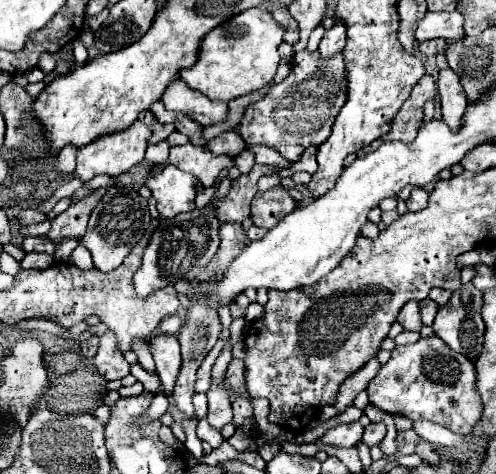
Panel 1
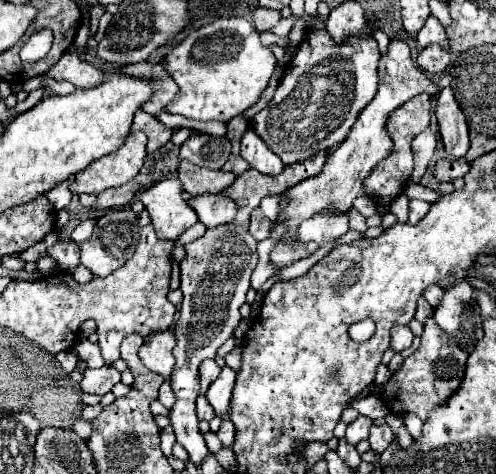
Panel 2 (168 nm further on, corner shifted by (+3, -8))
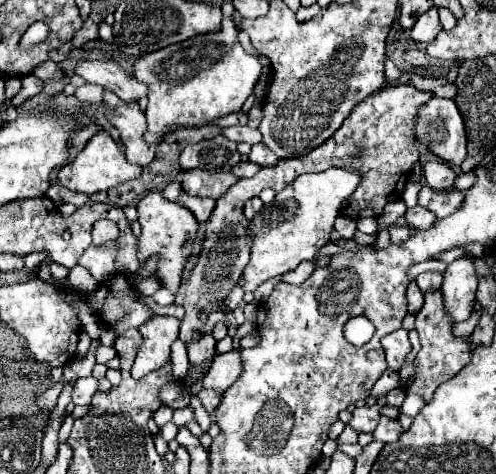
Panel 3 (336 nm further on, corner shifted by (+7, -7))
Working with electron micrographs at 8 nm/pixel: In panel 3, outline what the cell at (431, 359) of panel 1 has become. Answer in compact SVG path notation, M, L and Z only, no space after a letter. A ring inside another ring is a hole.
M427 291L425 293L425 301L421 305L421 309L415 313L415 329L419 333L421 339L421 351L417 353L417 373L413 383L409 385L407 391L413 393L421 393L425 401L431 401L435 389L449 381L451 377L455 377L461 369L465 369L469 365L471 353L469 353L469 343L455 339L451 333L453 321L451 317L445 313L445 303L443 303L443 291Z

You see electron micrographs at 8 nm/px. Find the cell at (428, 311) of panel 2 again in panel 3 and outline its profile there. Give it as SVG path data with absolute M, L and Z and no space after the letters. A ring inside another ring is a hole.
M411 281L409 287L407 287L407 309L409 309L409 313L411 313L411 315L417 313L417 309L419 309L421 303L423 303L423 293L421 293L421 289L417 287L417 283Z

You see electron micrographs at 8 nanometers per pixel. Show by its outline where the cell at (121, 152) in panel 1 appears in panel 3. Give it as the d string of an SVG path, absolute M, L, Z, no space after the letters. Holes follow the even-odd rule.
M101 133L101 135L95 135L87 145L85 149L75 157L75 161L67 167L63 167L59 171L59 181L61 185L65 185L67 189L71 191L79 191L79 193L97 193L97 191L107 191L123 181L131 181L131 179L137 179L141 175L141 167L139 165L131 165L125 155L121 153L121 147L111 139L109 133Z

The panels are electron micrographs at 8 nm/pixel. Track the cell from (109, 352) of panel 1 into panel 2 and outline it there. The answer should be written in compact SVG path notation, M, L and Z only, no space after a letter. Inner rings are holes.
M113 366L87 368L81 380L81 390L87 394L107 394L117 382L121 382L121 374Z

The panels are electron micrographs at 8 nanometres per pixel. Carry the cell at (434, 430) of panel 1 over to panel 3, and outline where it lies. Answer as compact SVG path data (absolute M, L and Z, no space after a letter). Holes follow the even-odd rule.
M409 393L407 399L405 399L405 403L403 403L403 407L401 407L401 413L407 413L407 415L415 417L415 415L421 411L423 405L425 405L425 401L423 401L421 395L417 395L417 393Z

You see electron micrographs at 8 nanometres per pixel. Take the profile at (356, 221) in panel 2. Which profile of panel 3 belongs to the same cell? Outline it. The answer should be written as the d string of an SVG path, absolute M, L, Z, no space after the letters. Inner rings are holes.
M339 215L339 217L335 219L335 231L337 231L341 237L351 239L351 237L353 237L353 233L357 231L357 229L355 229L355 221L353 221L353 219L349 219L349 217Z

